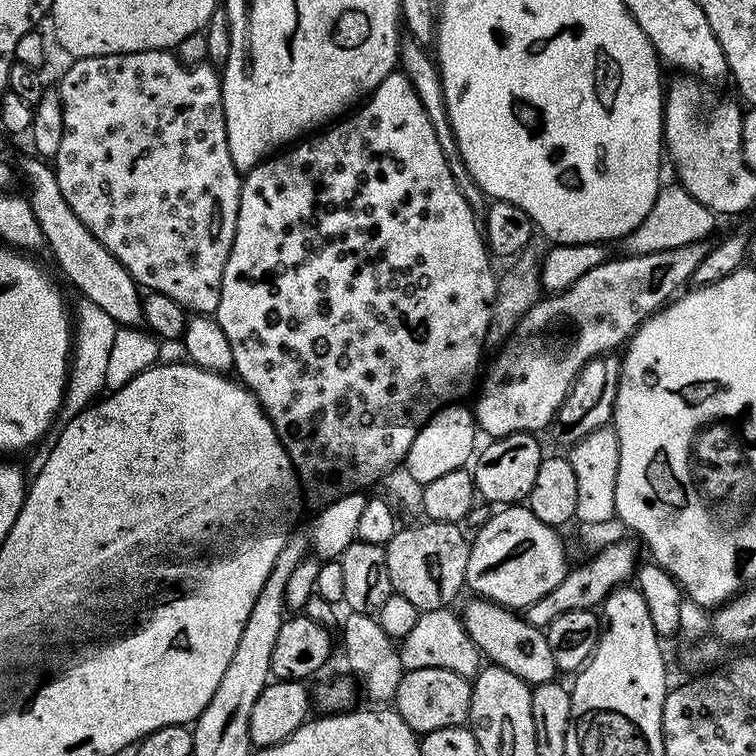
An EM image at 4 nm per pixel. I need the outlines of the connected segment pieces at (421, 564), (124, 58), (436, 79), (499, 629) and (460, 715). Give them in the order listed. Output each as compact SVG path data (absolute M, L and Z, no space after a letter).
M423 523L413 528L401 527L384 549L393 593L414 602L421 612L429 612L455 605L456 595L465 591L470 540L467 535L464 537L465 529L459 524Z
M142 50L141 52L123 52L122 54L106 54L105 56L81 56L71 61L72 65L64 72L58 91L62 110L64 111L64 129L62 143L58 146L58 154L54 157L54 171L58 178L58 190L62 190L62 198L78 214L78 218L126 266L137 285L148 292L166 294L166 298L174 298L189 314L212 314L218 306L218 298L222 290L222 274L226 270L226 262L230 258L230 250L236 233L238 222L238 202L240 201L240 181L242 174L234 166L230 158L230 146L226 134L226 118L222 102L222 76L211 63L203 62L197 68L187 68L176 57L172 50Z
M411 38L401 39L400 54L398 57L399 71L404 73L406 78L410 78L410 86L418 94L418 102L422 102L422 110L426 110L426 118L430 118L430 126L434 126L434 134L438 134L438 146L442 146L442 154L446 154L446 166L450 166L450 174L454 174L454 182L466 198L466 202L472 207L473 212L480 214L485 211L486 197L484 192L476 185L474 178L470 178L470 172L466 170L466 164L462 162L460 151L458 150L458 140L454 134L454 128L450 126L450 114L446 110L446 98L442 90L442 78L440 70L436 66L435 59L426 53L425 45Z
M472 598L462 611L462 619L466 634L475 642L485 661L497 664L502 670L510 670L510 674L518 674L518 678L522 678L529 686L557 679L558 669L554 654L550 654L550 642L545 629L536 628L523 615L492 600Z
M407 670L398 683L394 711L402 718L402 722L406 722L406 726L410 726L410 730L417 734L443 728L458 728L468 723L471 697L472 686L469 677L454 674L454 670Z

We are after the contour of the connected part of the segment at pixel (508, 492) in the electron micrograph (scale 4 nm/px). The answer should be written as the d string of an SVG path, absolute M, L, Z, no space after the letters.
M519 432L493 439L485 448L483 445L479 449L470 471L481 501L489 500L496 504L492 506L516 506L527 501L530 490L534 490L534 477L542 459L540 444L536 440L539 439L533 433Z

